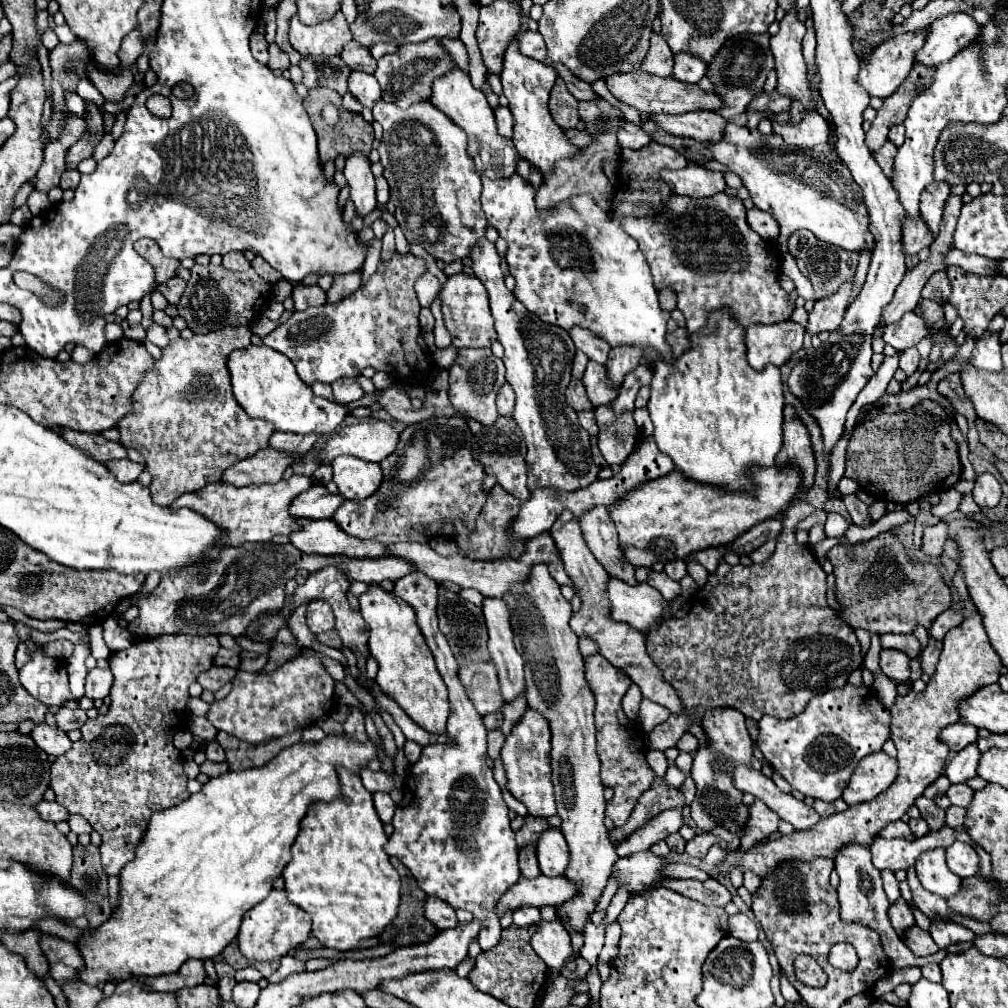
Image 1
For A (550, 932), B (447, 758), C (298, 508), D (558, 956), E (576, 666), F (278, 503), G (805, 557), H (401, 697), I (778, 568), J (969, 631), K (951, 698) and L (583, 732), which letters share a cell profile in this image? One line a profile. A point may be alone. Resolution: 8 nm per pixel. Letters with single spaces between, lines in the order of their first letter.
A D
B
C
E L
F
G I
H
J K

